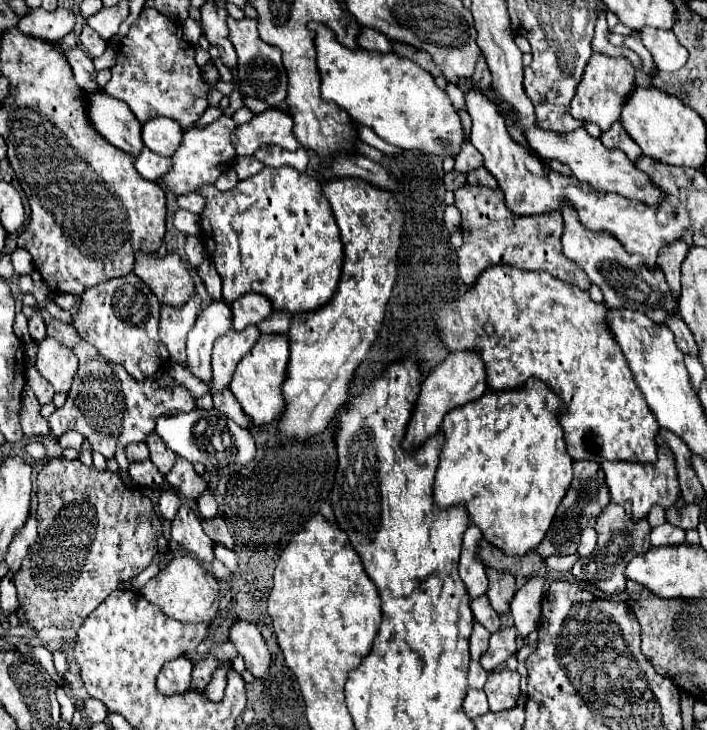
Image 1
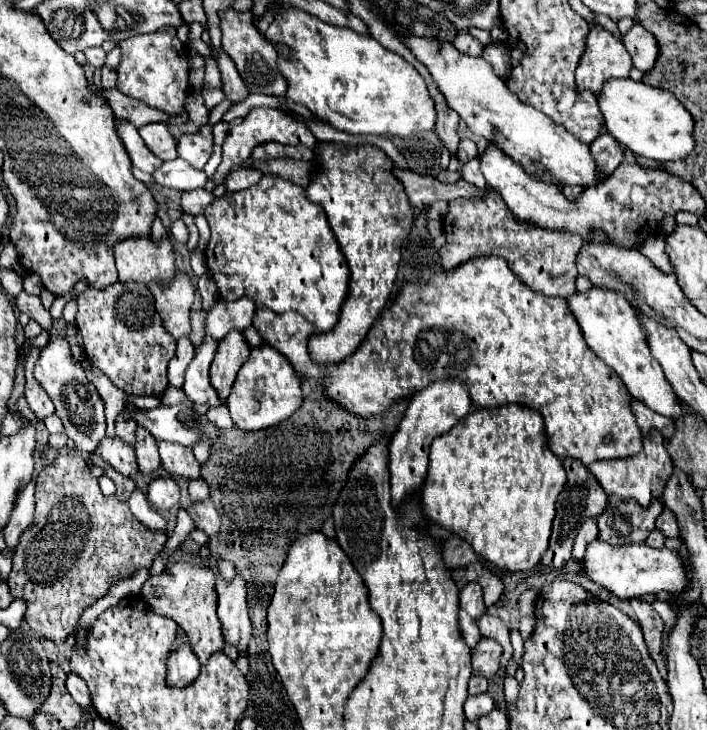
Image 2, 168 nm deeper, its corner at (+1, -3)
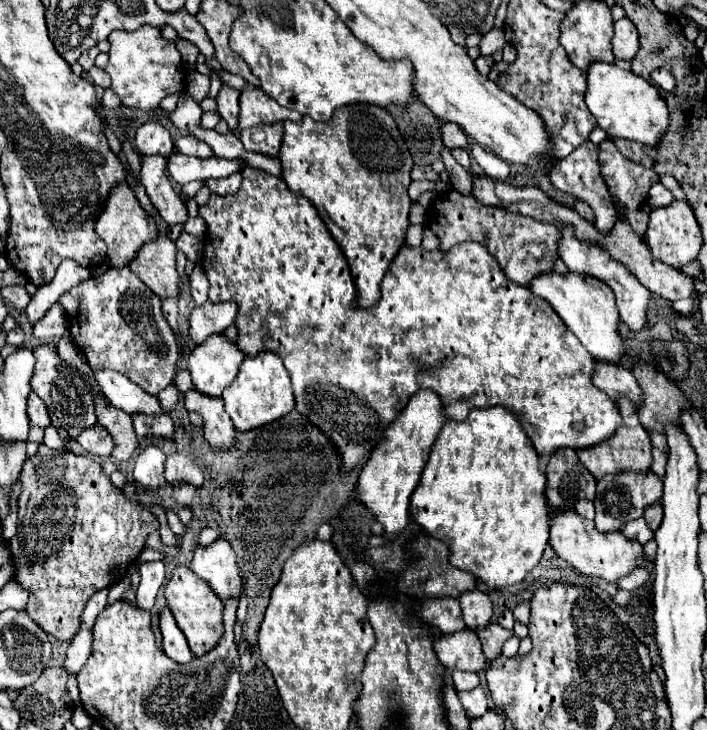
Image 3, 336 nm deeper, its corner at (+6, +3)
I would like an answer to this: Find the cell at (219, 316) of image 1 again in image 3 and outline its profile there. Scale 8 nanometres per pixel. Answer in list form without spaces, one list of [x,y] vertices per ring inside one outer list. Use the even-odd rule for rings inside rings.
[[[192,388],[184,394],[184,404],[188,412],[198,412],[204,418],[204,436],[212,448],[224,450],[234,444],[234,426],[224,412],[222,398],[200,396],[200,392]]]

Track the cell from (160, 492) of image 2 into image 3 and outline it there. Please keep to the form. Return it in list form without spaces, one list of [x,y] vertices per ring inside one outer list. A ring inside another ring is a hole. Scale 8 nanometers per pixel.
[[[156,446],[142,450],[136,458],[134,482],[152,492],[166,488],[168,482],[164,478],[164,460],[166,460],[166,456]]]

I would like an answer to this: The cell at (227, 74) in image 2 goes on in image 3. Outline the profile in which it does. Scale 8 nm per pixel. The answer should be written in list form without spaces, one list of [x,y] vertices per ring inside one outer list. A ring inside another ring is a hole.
[[[222,84],[216,102],[218,102],[218,112],[220,116],[228,122],[230,130],[234,130],[238,126],[238,98],[240,98],[240,90],[230,88],[226,84]]]

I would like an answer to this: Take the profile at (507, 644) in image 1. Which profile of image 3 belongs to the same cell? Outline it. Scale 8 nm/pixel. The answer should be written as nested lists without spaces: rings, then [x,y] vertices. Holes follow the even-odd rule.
[[[462,630],[456,634],[444,634],[434,642],[440,662],[452,670],[480,672],[488,666],[488,660],[482,652],[480,638],[474,630]]]

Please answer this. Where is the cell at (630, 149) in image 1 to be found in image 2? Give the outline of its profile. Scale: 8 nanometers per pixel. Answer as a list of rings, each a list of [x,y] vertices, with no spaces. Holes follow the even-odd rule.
[[[601,134],[589,146],[589,150],[591,150],[591,156],[593,156],[595,164],[597,164],[597,176],[599,176],[599,180],[609,178],[613,174],[613,170],[621,164],[623,150],[621,150],[619,142],[611,134]]]

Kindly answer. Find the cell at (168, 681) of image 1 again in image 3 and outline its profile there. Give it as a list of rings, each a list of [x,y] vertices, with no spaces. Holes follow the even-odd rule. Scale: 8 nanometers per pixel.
[[[164,608],[162,614],[160,614],[160,630],[162,630],[162,636],[164,636],[164,642],[162,642],[164,654],[178,664],[188,664],[194,658],[194,654],[188,648],[186,636],[176,626],[176,620],[174,620],[174,616],[168,608]]]

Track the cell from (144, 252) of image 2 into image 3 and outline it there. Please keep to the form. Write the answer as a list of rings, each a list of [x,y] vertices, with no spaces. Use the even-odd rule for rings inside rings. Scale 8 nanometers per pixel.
[[[120,184],[108,198],[104,212],[100,214],[96,222],[96,234],[106,242],[108,246],[108,266],[110,268],[124,268],[130,266],[134,256],[140,252],[140,248],[158,236],[158,226],[152,216],[146,214],[146,210],[140,206],[140,202],[134,196],[134,190],[128,184]]]

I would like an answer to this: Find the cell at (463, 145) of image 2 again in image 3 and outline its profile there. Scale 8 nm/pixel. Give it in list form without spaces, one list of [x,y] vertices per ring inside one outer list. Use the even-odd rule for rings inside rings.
[[[446,122],[446,124],[442,124],[440,132],[442,132],[444,144],[446,144],[450,150],[452,150],[452,148],[468,148],[468,136],[462,132],[462,128],[460,128],[458,124]]]

